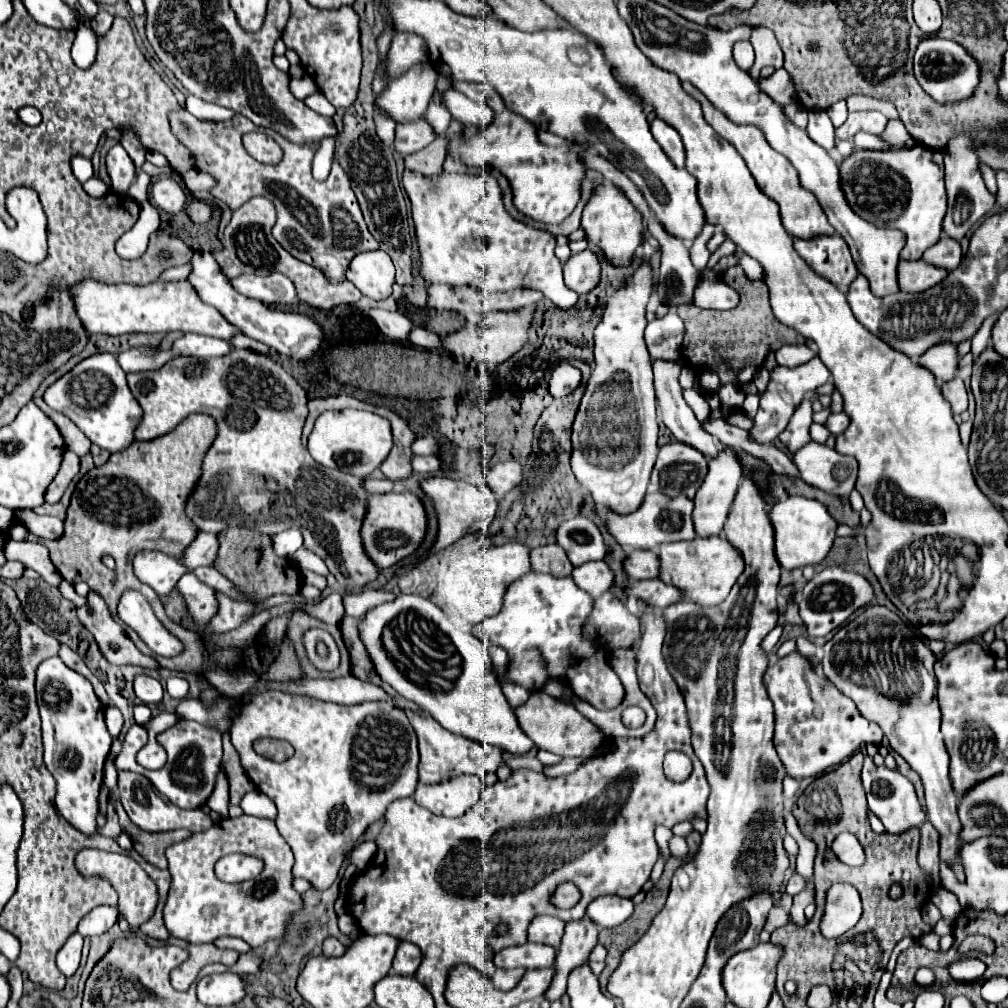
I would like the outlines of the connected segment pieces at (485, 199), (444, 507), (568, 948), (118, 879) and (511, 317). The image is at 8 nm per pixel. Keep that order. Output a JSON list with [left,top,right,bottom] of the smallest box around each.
[[402,170,578,308],[420,476,496,554],[546,916,598,1000],[82,850,158,930],[442,306,534,372]]

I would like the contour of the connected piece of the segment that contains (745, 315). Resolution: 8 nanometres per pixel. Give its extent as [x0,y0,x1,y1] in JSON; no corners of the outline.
[678,266,806,384]

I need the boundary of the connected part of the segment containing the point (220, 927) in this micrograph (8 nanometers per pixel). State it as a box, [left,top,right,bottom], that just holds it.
[162,814,300,948]

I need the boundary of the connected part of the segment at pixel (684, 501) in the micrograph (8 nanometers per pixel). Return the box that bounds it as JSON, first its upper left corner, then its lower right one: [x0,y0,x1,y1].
[596,494,696,550]

